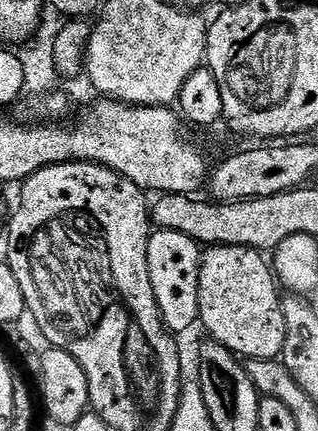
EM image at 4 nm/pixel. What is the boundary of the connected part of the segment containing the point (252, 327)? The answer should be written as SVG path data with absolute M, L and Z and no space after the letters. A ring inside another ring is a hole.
M209 246L201 253L201 269L199 270L199 324L205 327L208 339L219 342L229 352L238 358L245 360L276 360L283 350L283 338L285 337L285 323L281 313L282 293L274 277L273 270L268 259L265 260L260 251L256 248L244 248L243 246Z

